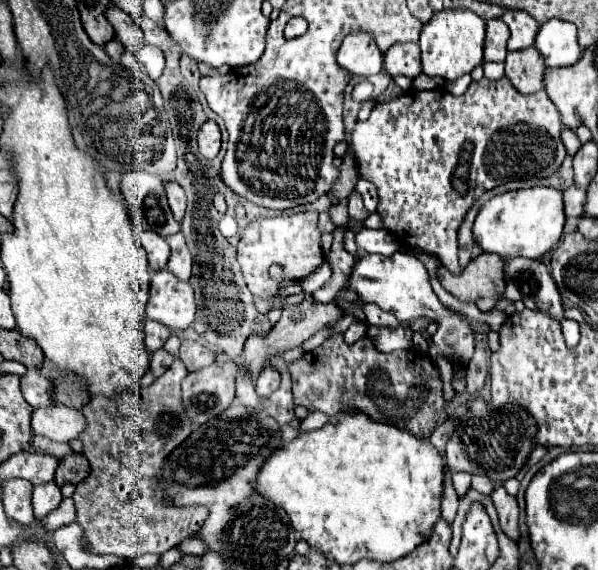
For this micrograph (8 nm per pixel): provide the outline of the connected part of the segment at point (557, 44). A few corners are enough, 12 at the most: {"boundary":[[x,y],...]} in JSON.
{"boundary":[[557,18],[541,24],[535,48],[547,68],[581,58],[577,28]]}

